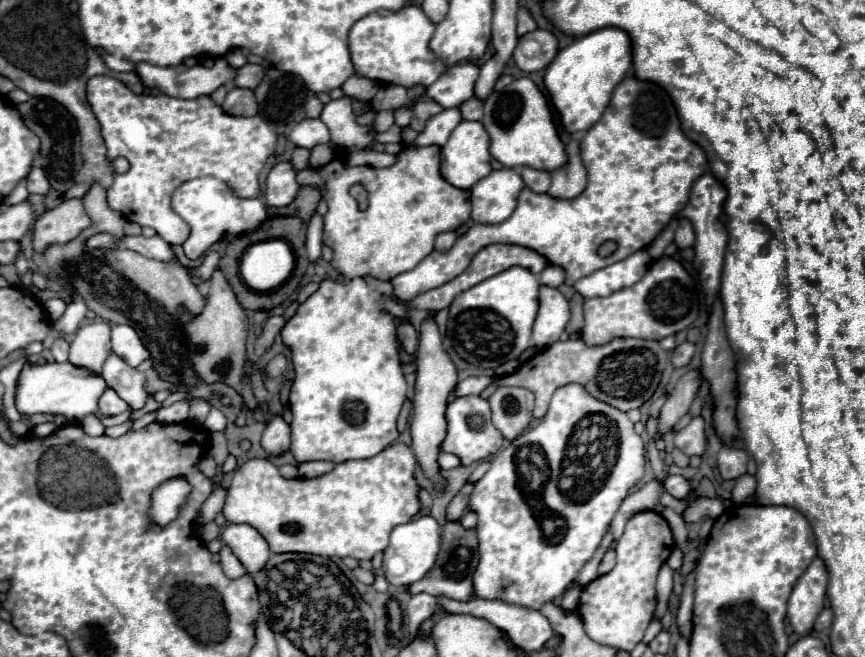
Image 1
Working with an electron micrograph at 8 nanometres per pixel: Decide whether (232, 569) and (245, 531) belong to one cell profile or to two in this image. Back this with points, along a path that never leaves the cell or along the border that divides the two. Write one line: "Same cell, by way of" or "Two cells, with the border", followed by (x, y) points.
Two cells, with the border (221, 544), (231, 548), (231, 551), (239, 558), (243, 567), (247, 569), (248, 574)

